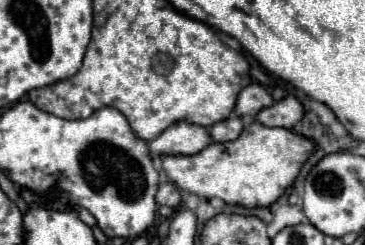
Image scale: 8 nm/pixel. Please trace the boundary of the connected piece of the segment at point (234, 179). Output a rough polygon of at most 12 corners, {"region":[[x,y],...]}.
{"region":[[248,124],[232,142],[162,156],[196,196],[272,206],[316,142]]}

